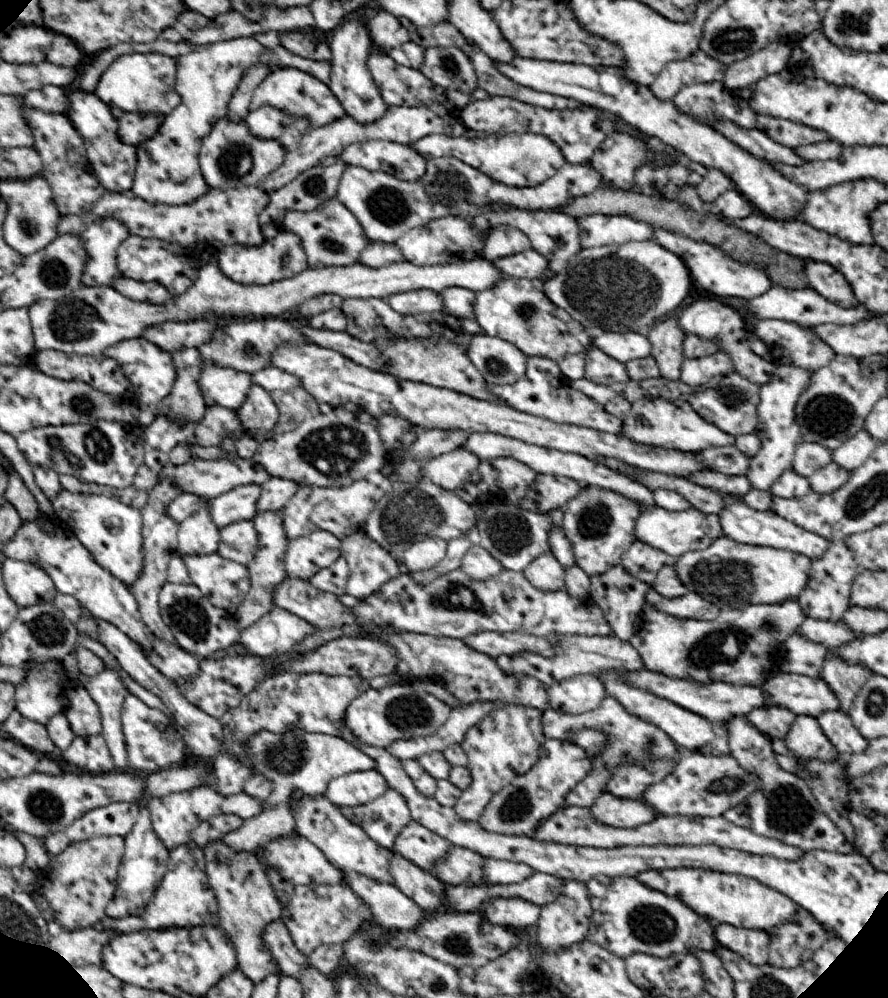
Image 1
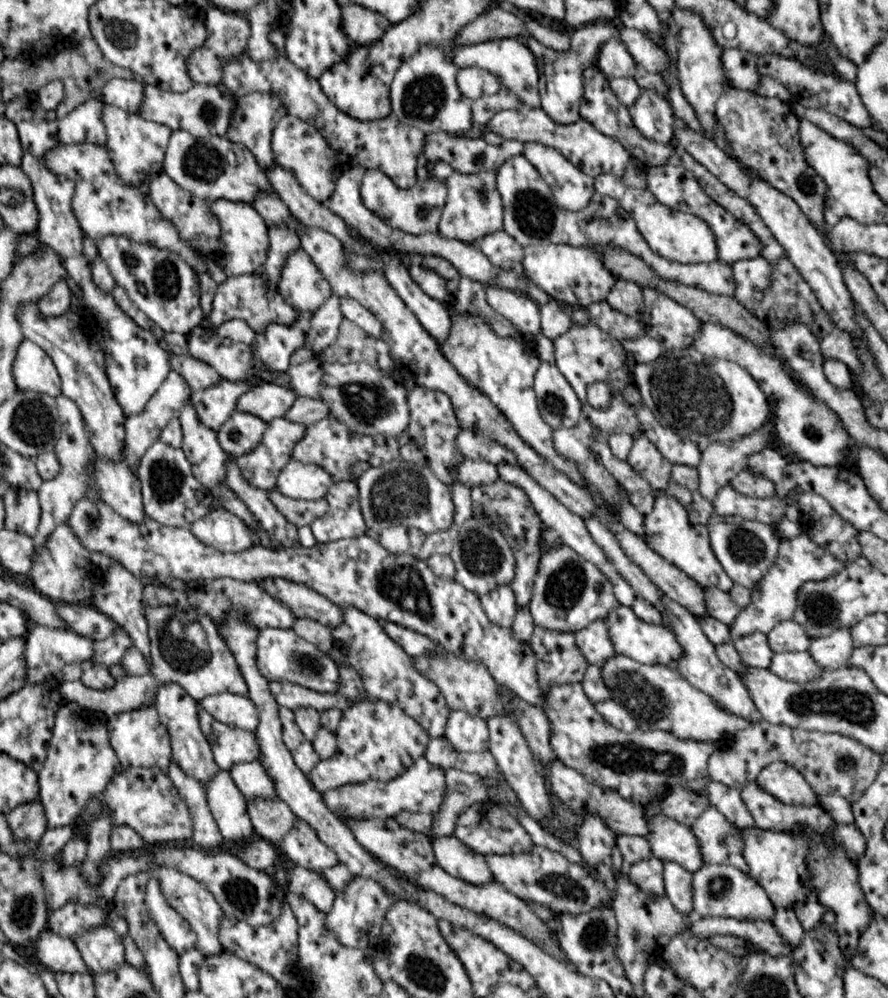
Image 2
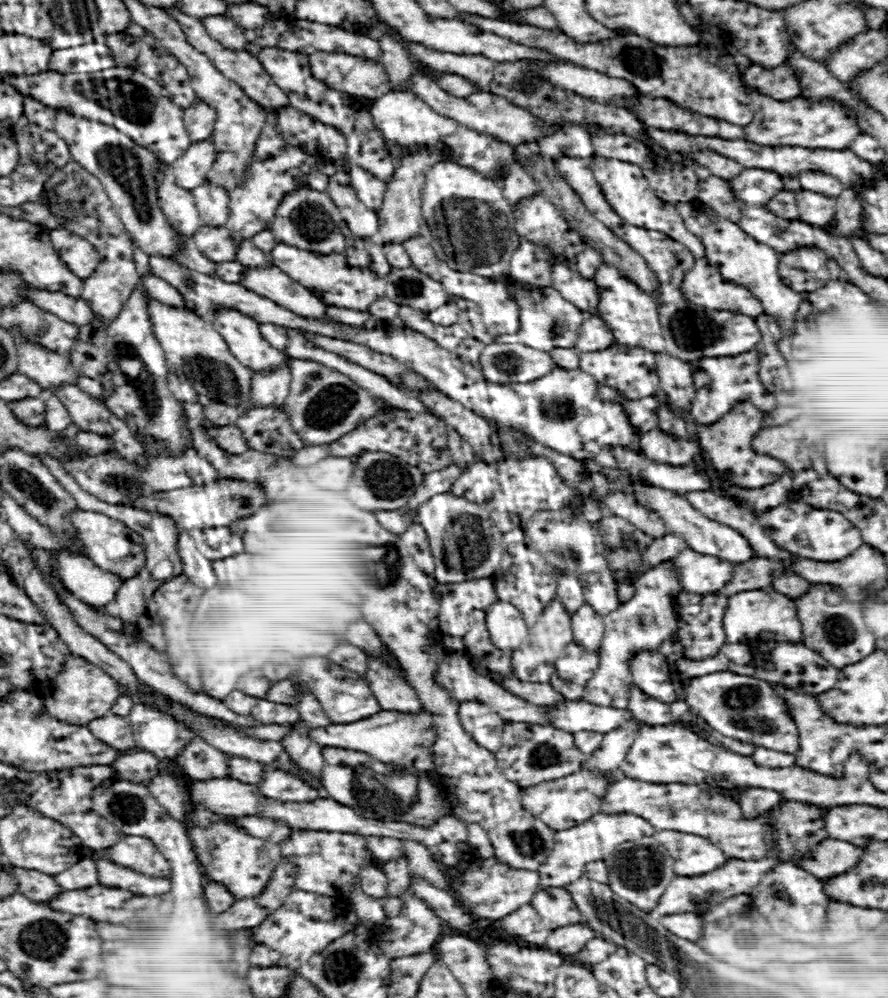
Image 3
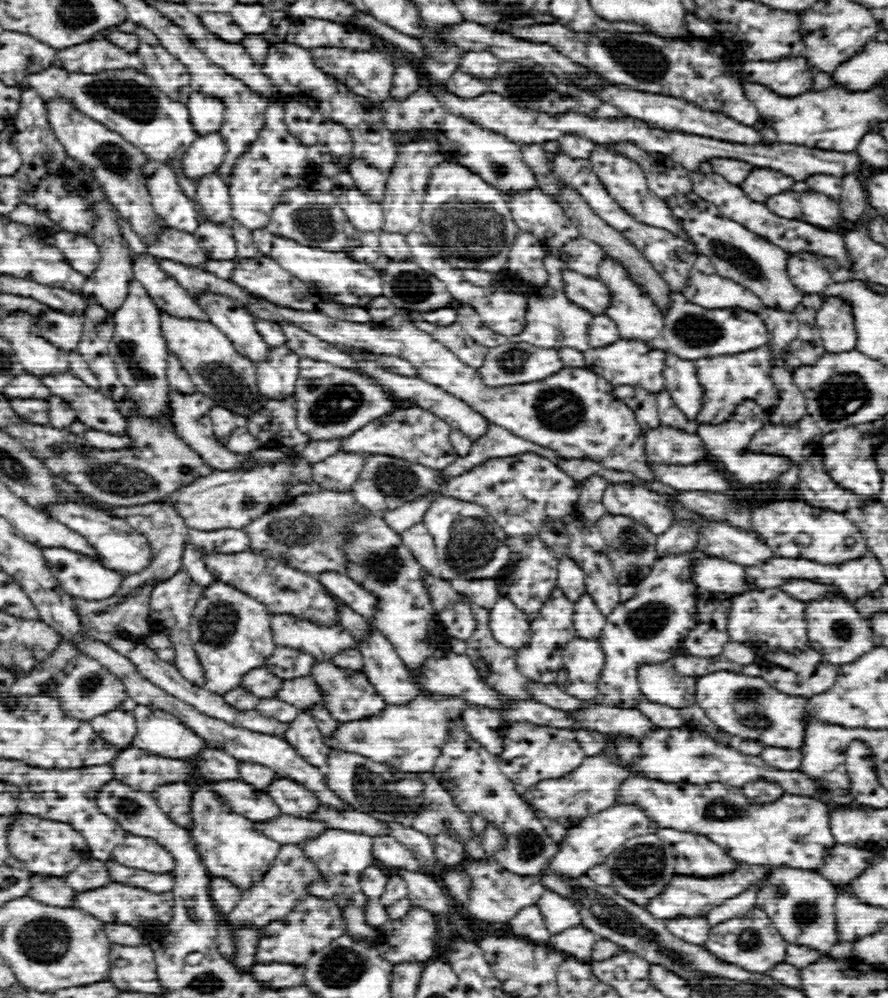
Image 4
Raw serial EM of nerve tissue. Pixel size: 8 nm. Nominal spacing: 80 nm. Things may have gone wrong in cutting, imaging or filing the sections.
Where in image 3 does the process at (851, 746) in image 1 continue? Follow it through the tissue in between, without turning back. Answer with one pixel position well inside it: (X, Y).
(18, 387)

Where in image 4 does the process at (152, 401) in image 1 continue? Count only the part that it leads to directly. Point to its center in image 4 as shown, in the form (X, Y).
(768, 618)

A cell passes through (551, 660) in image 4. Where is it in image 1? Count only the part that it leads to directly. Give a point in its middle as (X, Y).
(266, 568)

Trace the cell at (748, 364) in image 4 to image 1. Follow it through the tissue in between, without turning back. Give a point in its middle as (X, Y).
(330, 234)

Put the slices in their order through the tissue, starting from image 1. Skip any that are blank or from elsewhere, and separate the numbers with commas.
1, 2, 3, 4

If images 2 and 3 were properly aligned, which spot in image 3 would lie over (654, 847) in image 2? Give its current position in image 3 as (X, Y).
(50, 399)

